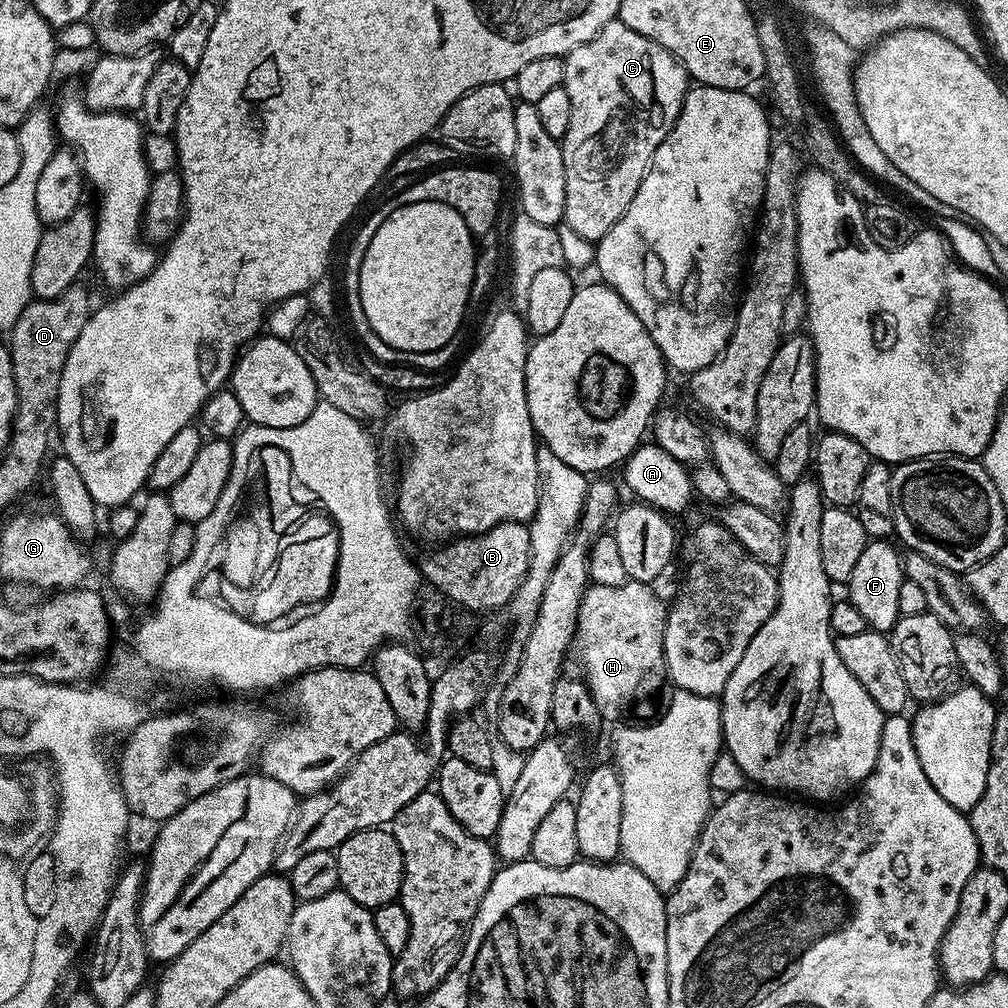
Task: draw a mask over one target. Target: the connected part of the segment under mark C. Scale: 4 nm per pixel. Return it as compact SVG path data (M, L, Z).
M617 18L606 26L602 26L602 30L598 30L598 34L594 38L590 38L590 42L582 42L564 57L562 87L566 90L566 94L570 94L570 130L566 130L562 141L562 158L566 162L566 204L563 223L568 224L570 230L574 230L574 234L582 234L582 238L599 242L612 229L614 222L618 222L618 218L622 218L622 214L626 214L626 206L630 206L630 202L634 202L634 194L638 194L638 186L642 186L644 176L648 173L658 146L662 146L662 142L670 134L670 130L682 110L684 95L688 93L690 87L690 77L687 70L680 65L679 60L662 46L658 46L658 42L638 34L638 30L630 30L630 26L626 26Z

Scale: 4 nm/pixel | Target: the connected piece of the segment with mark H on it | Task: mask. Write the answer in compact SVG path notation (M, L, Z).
M629 580L622 586L592 584L584 591L584 597L580 600L574 629L574 648L576 644L576 656L580 659L579 671L588 686L588 693L594 700L601 721L618 719L635 700L658 691L660 683L665 683L664 627L668 609L665 601L656 597L654 589L652 584L643 584L637 580Z

